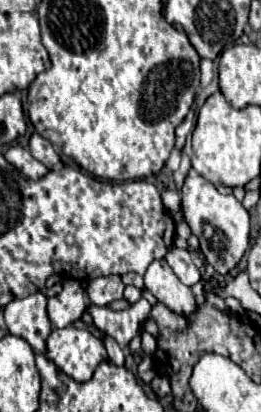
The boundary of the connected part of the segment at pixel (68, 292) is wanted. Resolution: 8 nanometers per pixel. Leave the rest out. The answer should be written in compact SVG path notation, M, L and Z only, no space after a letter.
M66 279L60 297L48 297L48 317L54 327L68 327L86 311L88 301L82 283Z

